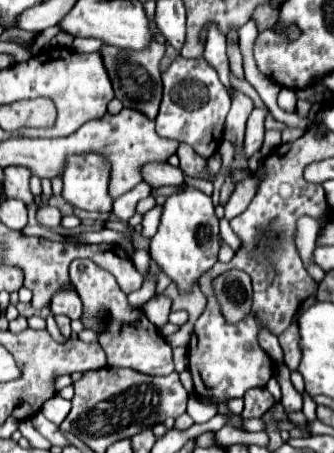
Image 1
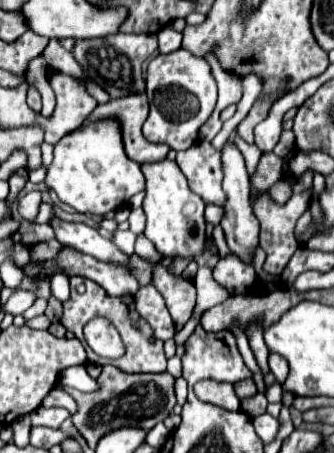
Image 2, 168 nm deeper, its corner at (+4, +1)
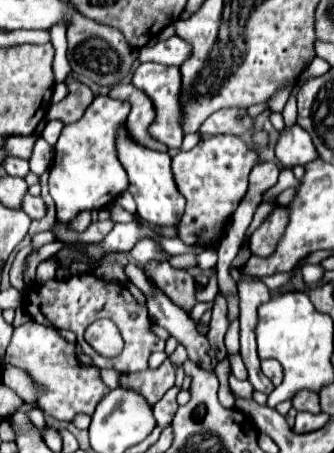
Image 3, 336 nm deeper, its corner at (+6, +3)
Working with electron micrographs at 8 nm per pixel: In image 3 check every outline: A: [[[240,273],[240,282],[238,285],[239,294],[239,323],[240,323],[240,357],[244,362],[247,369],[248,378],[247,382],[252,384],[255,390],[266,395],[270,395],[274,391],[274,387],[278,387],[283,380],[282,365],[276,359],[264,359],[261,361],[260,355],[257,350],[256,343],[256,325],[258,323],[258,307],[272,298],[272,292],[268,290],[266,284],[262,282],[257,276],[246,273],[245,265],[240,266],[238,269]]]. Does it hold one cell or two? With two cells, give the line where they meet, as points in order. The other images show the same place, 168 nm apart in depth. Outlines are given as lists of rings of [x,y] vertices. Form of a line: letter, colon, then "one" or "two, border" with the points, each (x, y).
A: two, border (261, 361), (261, 371), (275, 386)

